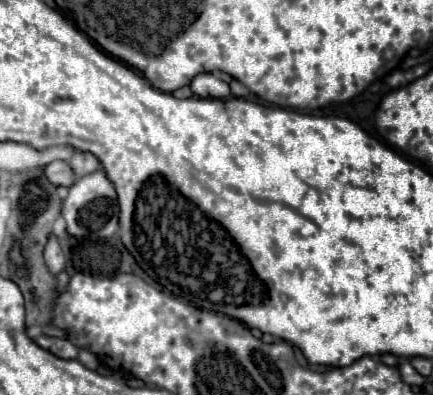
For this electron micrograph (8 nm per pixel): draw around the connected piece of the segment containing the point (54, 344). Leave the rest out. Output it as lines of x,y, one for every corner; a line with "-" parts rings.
39,336
39,338
35,338
35,342
37,342
41,348
49,350
51,354
59,356
59,358
75,358
75,354
77,354
77,352
73,352
73,350
75,350
73,344
71,344
69,340
65,340
65,338

